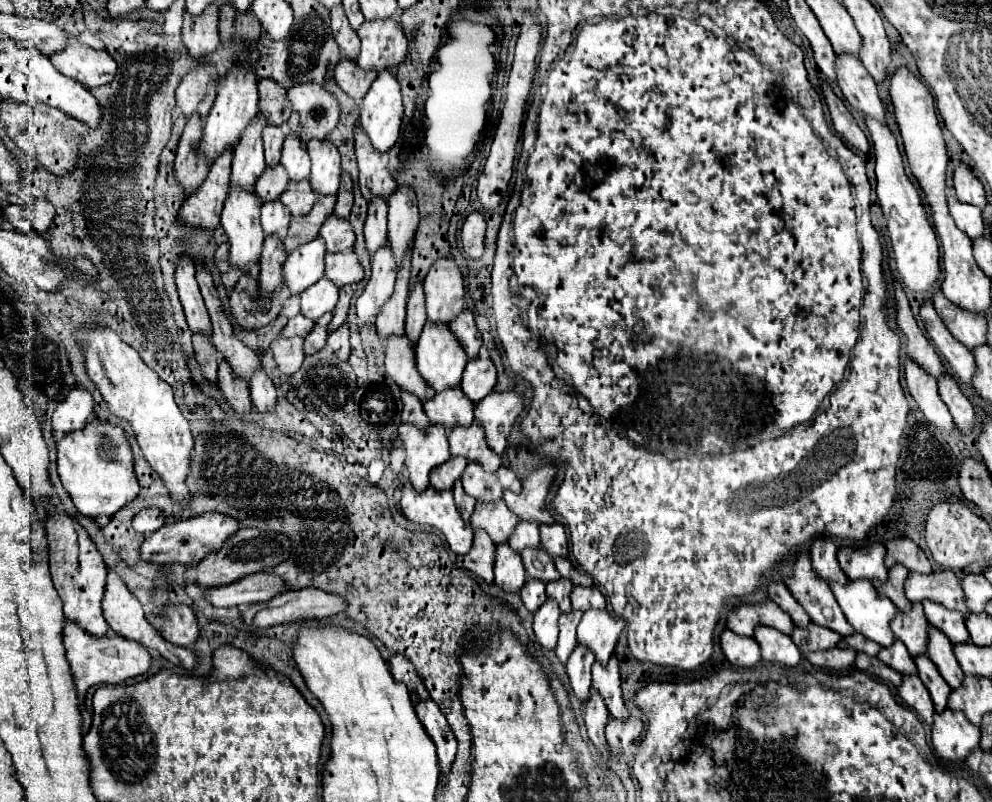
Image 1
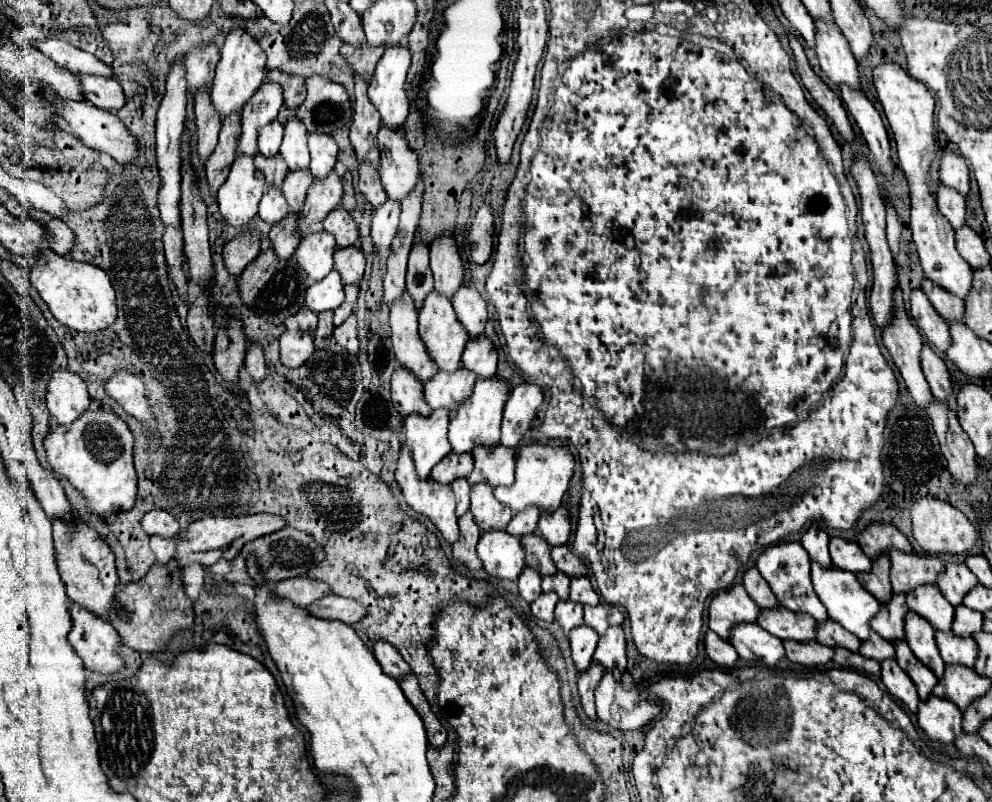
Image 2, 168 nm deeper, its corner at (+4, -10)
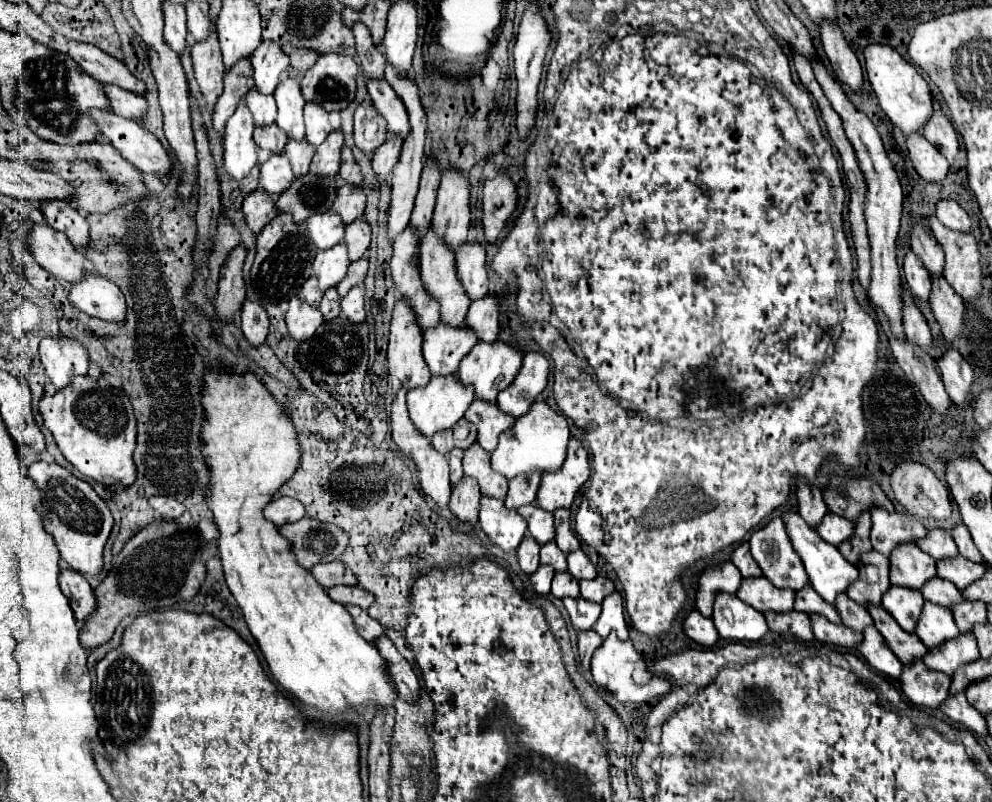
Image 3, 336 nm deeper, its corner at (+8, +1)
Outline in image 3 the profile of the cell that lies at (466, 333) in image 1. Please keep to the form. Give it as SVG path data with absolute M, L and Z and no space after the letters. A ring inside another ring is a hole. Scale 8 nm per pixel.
M461 245L457 257L457 277L467 291L469 299L483 299L487 295L487 271L485 271L485 249L481 245Z

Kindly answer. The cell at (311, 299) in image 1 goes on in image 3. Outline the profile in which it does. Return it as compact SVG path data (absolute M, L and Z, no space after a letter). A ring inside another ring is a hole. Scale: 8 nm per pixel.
M343 243L331 247L331 251L321 251L313 261L313 275L319 281L319 289L327 291L335 287L347 273L349 259L347 247Z

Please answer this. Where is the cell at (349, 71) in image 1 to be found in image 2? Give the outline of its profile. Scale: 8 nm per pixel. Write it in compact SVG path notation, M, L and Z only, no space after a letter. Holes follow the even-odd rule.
M345 42L341 46L341 50L343 50L343 56L347 58L347 62L351 64L353 72L361 74L365 80L371 80L375 64L379 62L385 46L367 46L367 44L363 44L363 46L355 48L355 46Z

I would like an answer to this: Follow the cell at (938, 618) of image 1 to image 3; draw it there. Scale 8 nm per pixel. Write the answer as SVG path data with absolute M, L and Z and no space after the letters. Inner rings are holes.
M901 545L891 553L891 583L909 589L921 589L923 583L937 577L935 559L917 545Z

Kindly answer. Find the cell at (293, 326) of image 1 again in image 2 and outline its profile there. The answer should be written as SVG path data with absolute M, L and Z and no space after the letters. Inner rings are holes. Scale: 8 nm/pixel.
M303 308L297 316L295 316L295 320L297 320L297 324L299 324L299 328L301 330L315 330L315 326L317 326L317 314L313 312L313 310L309 310L309 308Z

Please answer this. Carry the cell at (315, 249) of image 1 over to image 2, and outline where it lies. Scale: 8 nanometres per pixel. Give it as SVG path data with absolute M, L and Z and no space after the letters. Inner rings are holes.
M317 230L311 234L305 234L301 240L295 258L297 264L307 272L307 276L317 282L319 278L325 278L333 270L333 254L337 250L335 236L325 230Z

